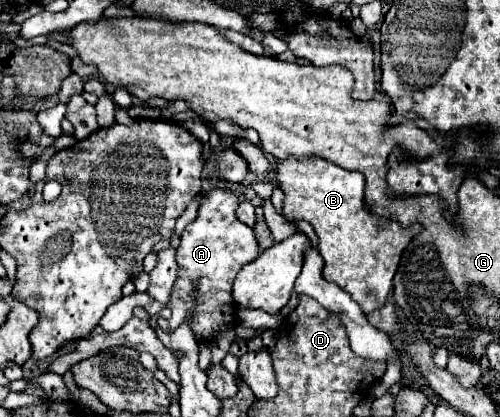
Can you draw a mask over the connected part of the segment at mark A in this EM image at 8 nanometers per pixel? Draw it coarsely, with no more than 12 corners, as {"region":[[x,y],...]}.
{"region":[[213,189],[177,249],[169,331],[211,343],[235,321],[231,283],[259,257],[239,197]]}

